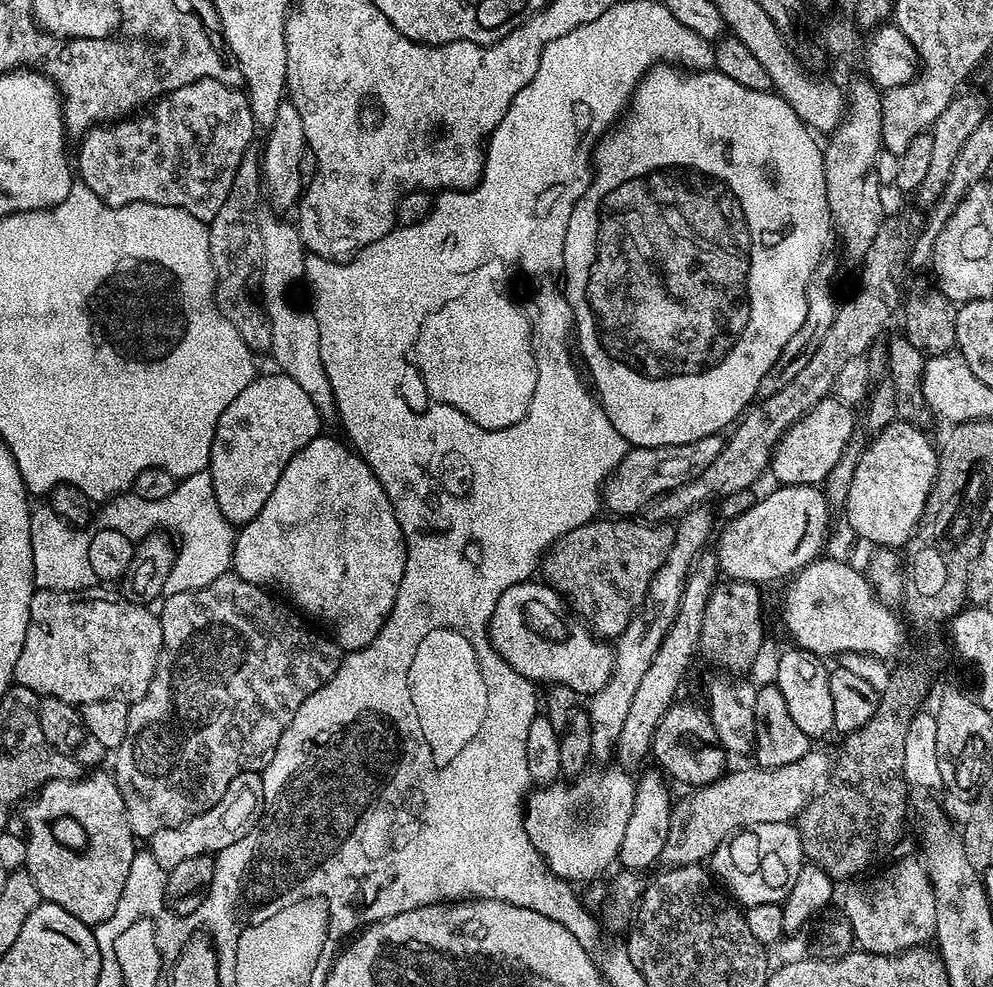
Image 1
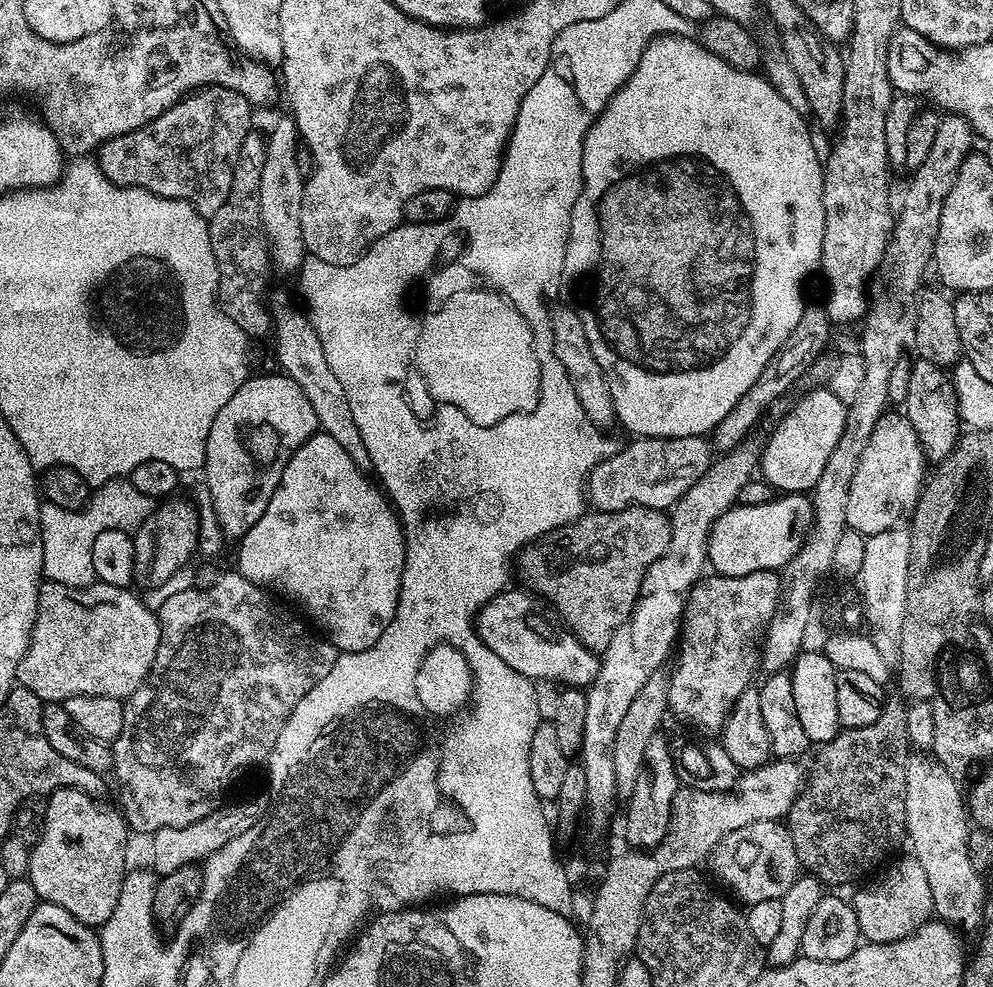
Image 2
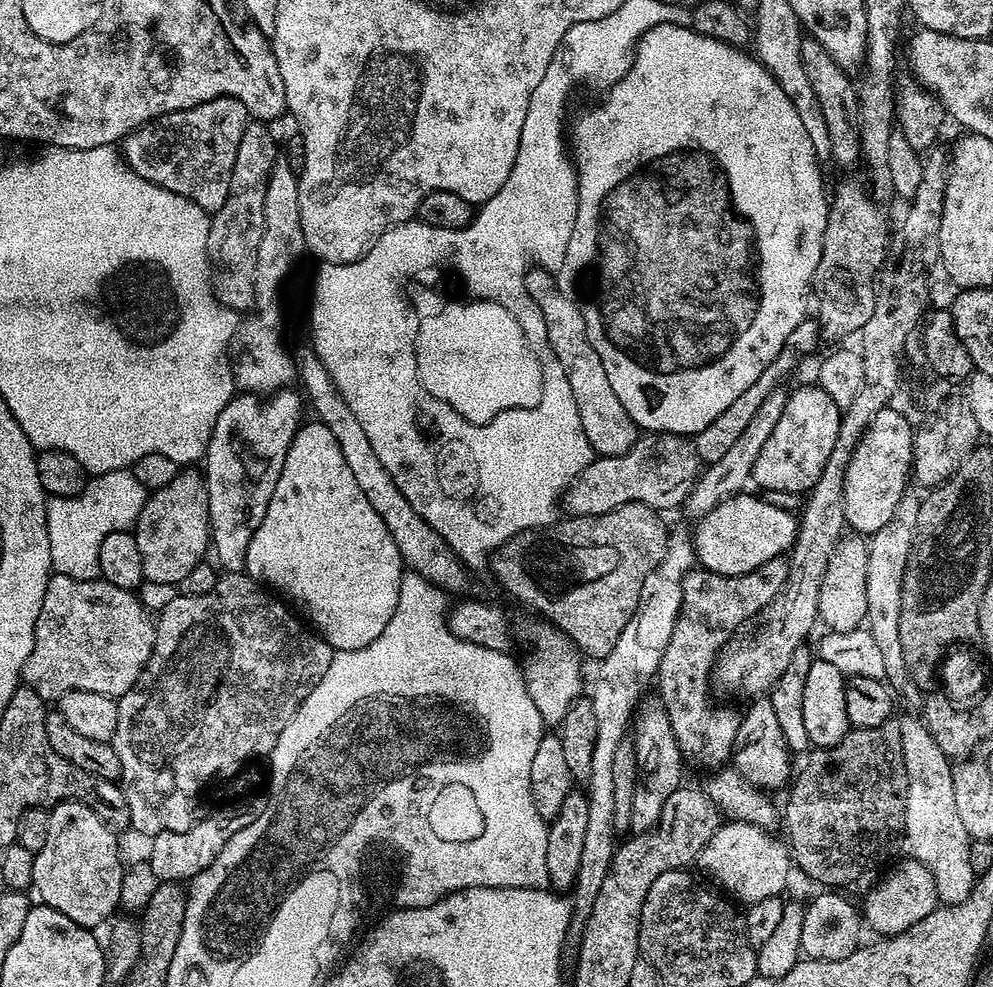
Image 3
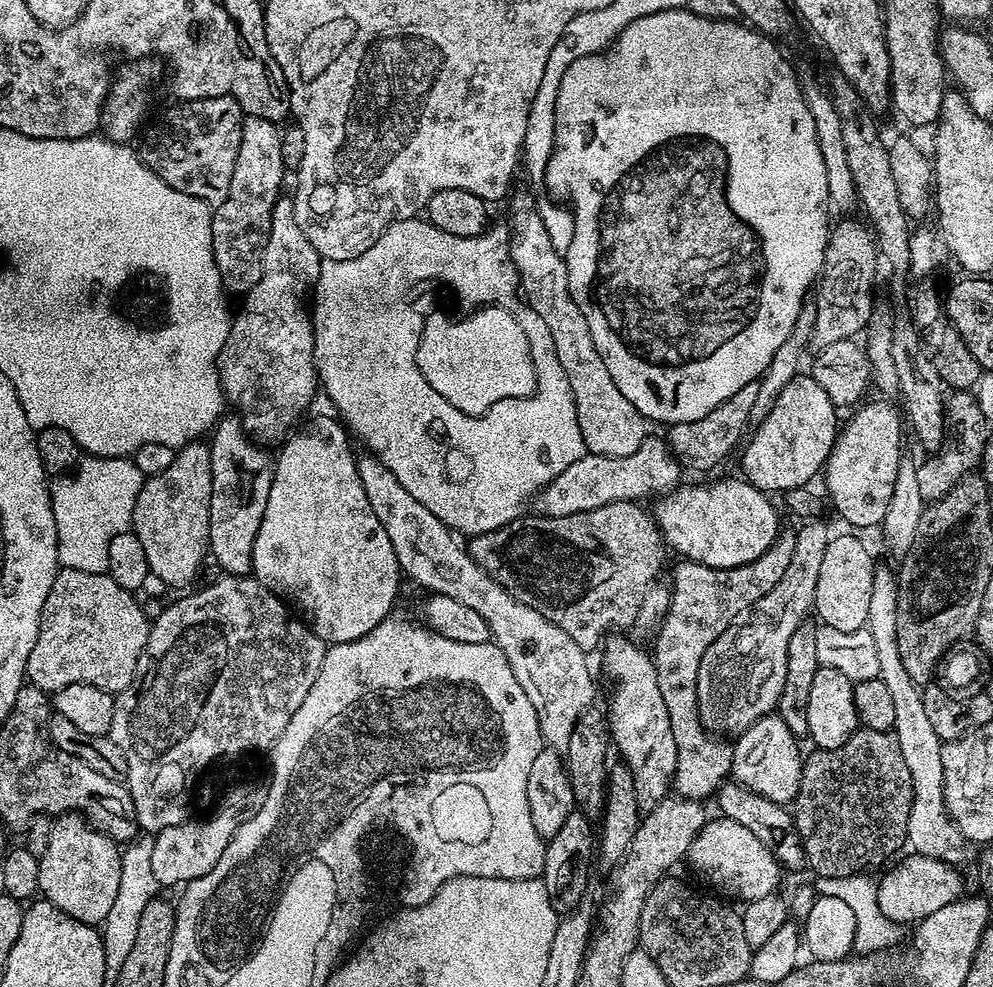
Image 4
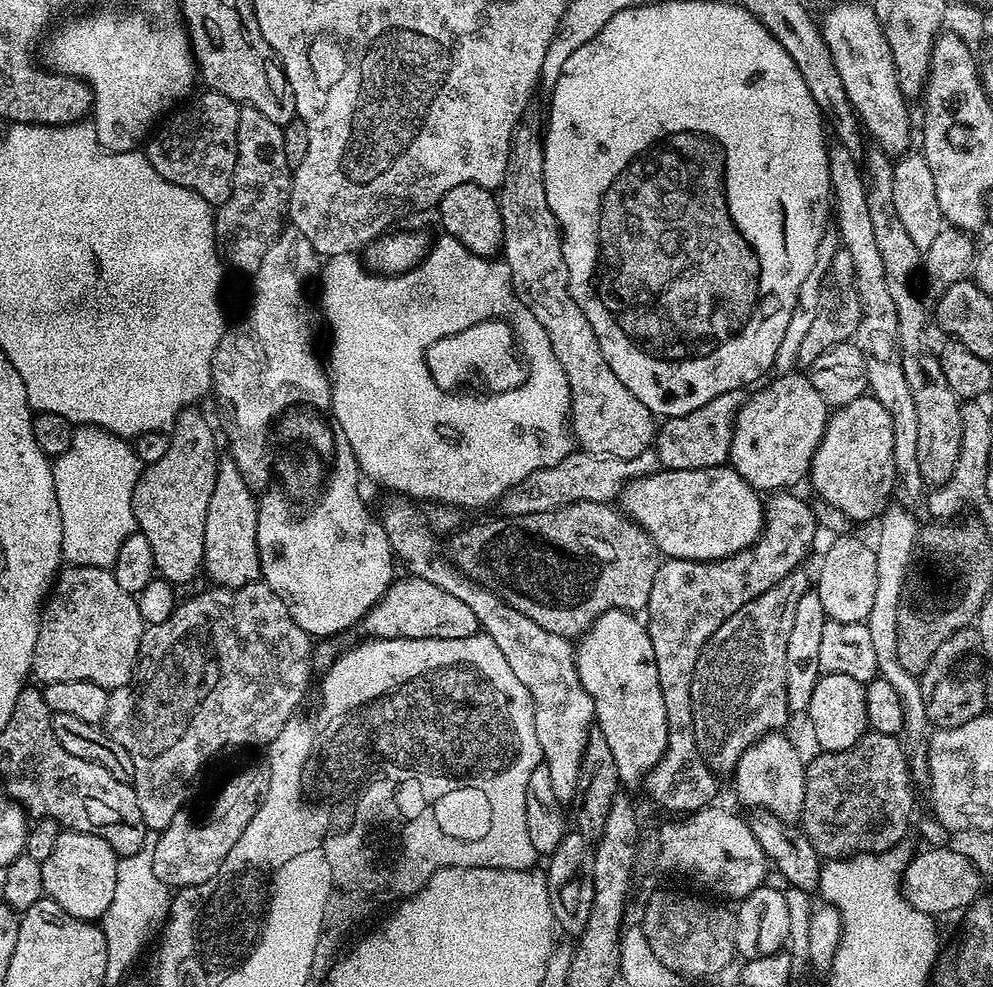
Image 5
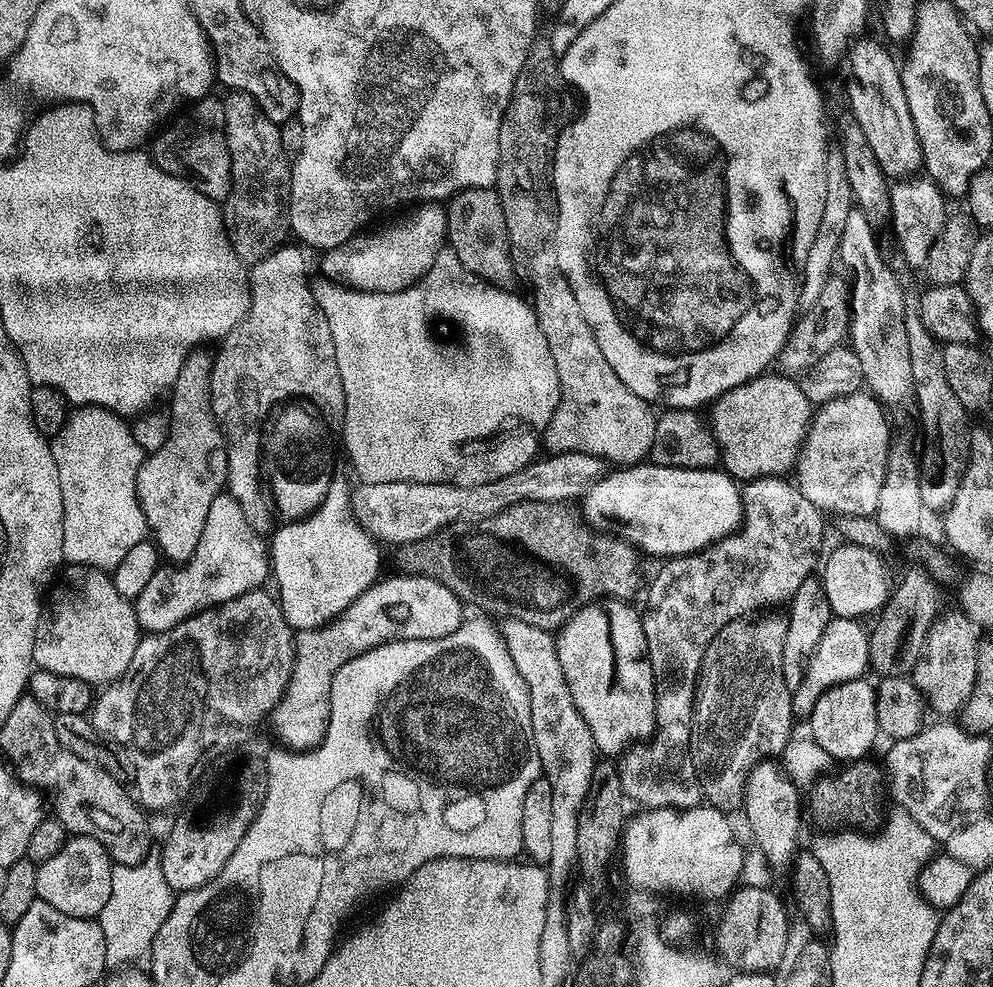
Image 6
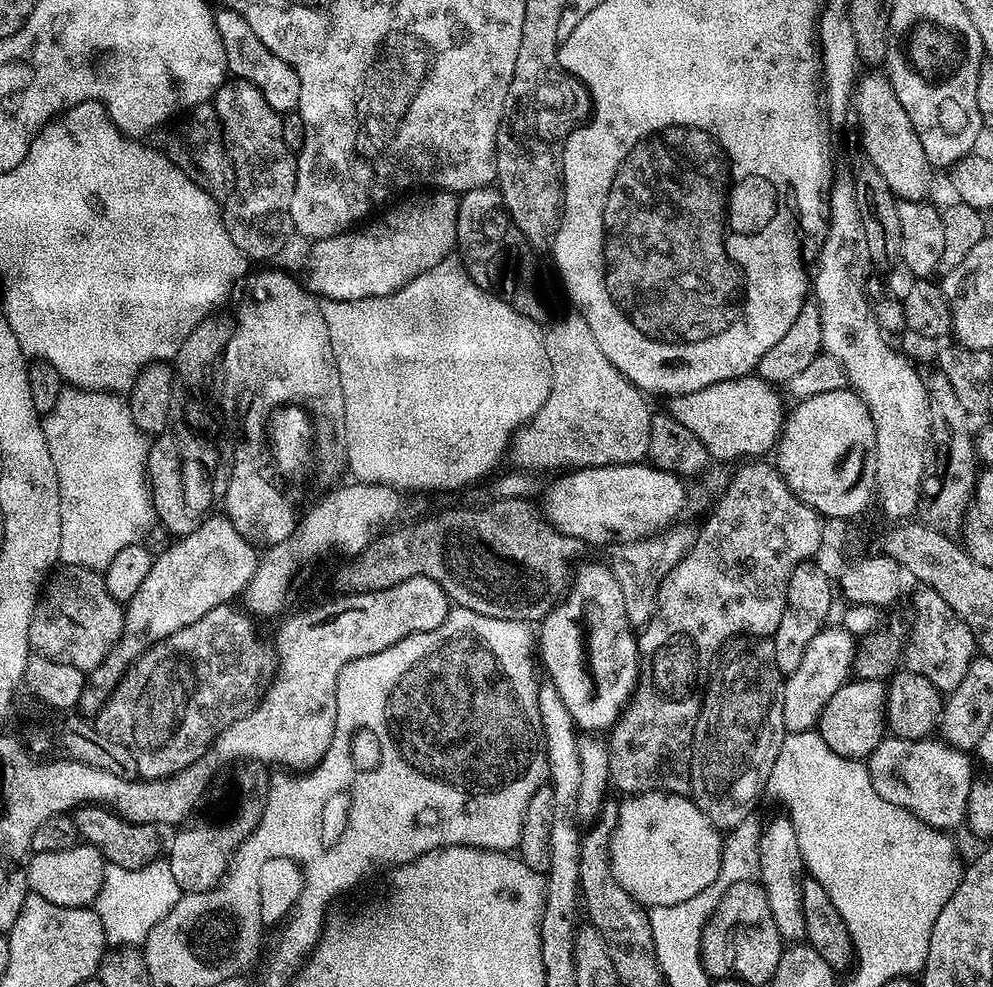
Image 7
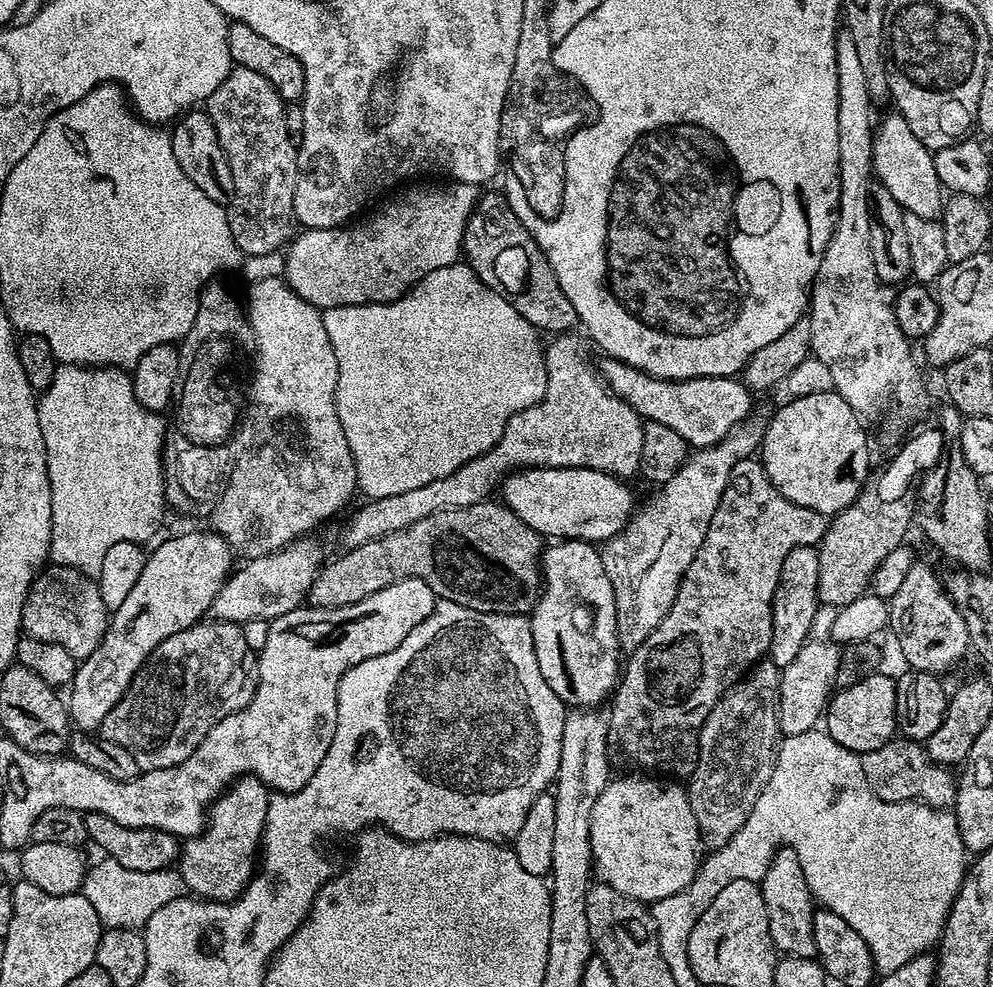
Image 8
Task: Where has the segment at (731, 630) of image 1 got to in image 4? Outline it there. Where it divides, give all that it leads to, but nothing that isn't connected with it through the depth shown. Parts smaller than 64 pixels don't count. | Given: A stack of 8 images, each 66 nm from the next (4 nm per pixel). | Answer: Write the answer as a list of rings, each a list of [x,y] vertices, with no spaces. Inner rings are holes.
[[[784,530],[777,535],[766,554],[754,562],[733,568],[711,568],[681,559],[672,572],[668,608],[659,621],[656,645],[650,648],[650,655],[658,674],[658,690],[662,690],[662,702],[666,702],[666,714],[670,714],[670,726],[674,730],[676,775],[672,778],[672,788],[677,796],[707,801],[707,796],[708,799],[715,797],[732,775],[732,744],[713,738],[700,725],[696,697],[698,662],[702,654],[706,654],[706,646],[728,628],[739,612],[778,586],[782,574],[786,574],[786,566],[790,566],[790,558],[794,558],[795,541],[795,531]]]

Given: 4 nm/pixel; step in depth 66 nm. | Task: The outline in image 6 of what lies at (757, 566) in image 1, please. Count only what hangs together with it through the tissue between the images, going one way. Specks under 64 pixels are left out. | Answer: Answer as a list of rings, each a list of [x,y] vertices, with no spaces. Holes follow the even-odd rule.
[[[651,462],[620,466],[601,476],[600,481],[584,493],[582,503],[582,515],[593,528],[615,533],[633,548],[659,558],[690,556],[694,552],[701,552],[703,548],[717,544],[737,531],[744,523],[741,485],[719,467],[679,468]]]

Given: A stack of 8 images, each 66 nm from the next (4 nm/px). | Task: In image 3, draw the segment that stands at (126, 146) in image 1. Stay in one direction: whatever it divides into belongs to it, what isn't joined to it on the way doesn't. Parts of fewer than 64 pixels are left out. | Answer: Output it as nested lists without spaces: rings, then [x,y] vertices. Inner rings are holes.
[[[229,96],[214,98],[210,102],[190,106],[190,110],[160,116],[125,136],[122,141],[124,163],[134,170],[134,174],[174,194],[182,194],[182,198],[190,198],[190,202],[202,206],[204,212],[211,214],[219,210],[222,202],[226,202],[226,194],[230,194],[230,174],[234,170],[234,158],[238,155],[238,142],[242,142],[244,128],[249,123],[248,111],[242,102]]]

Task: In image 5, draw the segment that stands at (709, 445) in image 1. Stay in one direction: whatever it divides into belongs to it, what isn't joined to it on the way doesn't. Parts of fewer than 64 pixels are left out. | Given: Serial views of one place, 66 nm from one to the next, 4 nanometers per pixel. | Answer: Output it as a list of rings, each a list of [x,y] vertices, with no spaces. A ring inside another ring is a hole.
[[[573,450],[558,466],[536,470],[518,486],[501,496],[499,511],[505,516],[538,514],[561,508],[574,502],[598,502],[606,504],[615,501],[625,484],[657,471],[658,461],[655,451],[649,450],[634,458],[614,458],[613,456],[595,456],[583,450]]]

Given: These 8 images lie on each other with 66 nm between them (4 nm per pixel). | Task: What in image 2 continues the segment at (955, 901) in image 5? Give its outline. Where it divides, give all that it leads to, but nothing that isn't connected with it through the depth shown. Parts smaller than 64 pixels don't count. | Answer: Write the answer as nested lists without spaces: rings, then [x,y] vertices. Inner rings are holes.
[[[911,858],[889,863],[884,873],[873,884],[860,888],[850,903],[857,915],[861,937],[869,944],[889,944],[898,938],[914,934],[922,925],[933,919],[930,882],[922,866]]]

